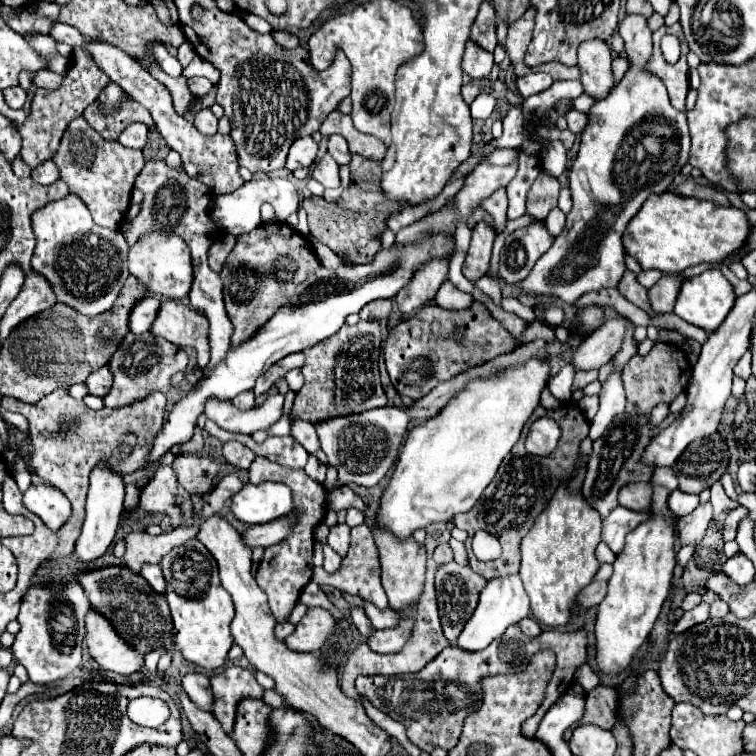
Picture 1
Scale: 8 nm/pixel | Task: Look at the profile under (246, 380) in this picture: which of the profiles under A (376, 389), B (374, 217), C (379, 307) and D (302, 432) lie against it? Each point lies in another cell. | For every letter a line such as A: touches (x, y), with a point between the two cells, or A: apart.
A: touches (323, 339)
B: touches (370, 261)
C: touches (372, 301)
D: apart

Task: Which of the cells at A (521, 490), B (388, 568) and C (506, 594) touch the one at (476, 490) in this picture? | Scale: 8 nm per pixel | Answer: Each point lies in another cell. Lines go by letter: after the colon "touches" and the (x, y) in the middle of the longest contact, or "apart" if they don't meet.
A: touches (487, 485)
B: touches (392, 534)
C: apart

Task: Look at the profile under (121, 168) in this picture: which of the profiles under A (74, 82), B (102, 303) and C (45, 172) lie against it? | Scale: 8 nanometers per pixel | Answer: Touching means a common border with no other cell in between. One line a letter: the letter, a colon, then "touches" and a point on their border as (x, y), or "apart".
A: touches (63, 134)
B: touches (91, 214)
C: touches (56, 166)

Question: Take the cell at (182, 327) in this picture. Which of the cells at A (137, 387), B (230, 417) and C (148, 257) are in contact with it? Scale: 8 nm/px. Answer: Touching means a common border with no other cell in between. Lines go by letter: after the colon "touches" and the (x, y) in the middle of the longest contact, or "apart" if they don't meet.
A: touches (165, 339)
B: apart
C: touches (170, 299)

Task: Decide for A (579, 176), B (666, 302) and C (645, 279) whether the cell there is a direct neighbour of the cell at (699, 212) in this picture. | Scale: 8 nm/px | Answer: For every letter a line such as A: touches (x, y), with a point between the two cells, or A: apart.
A: touches (635, 214)
B: touches (670, 273)
C: touches (653, 269)

